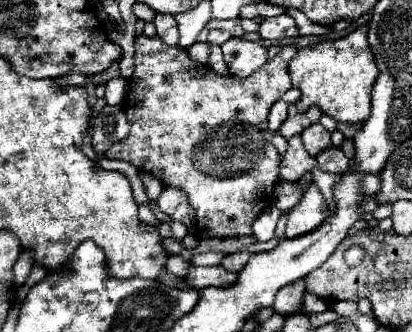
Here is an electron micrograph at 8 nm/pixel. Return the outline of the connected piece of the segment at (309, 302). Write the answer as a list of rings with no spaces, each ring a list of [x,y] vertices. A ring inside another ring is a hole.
[[[310,293],[304,295],[304,311],[306,313],[322,313],[326,309],[328,309],[328,303],[324,299],[320,299],[316,295],[310,295]]]

